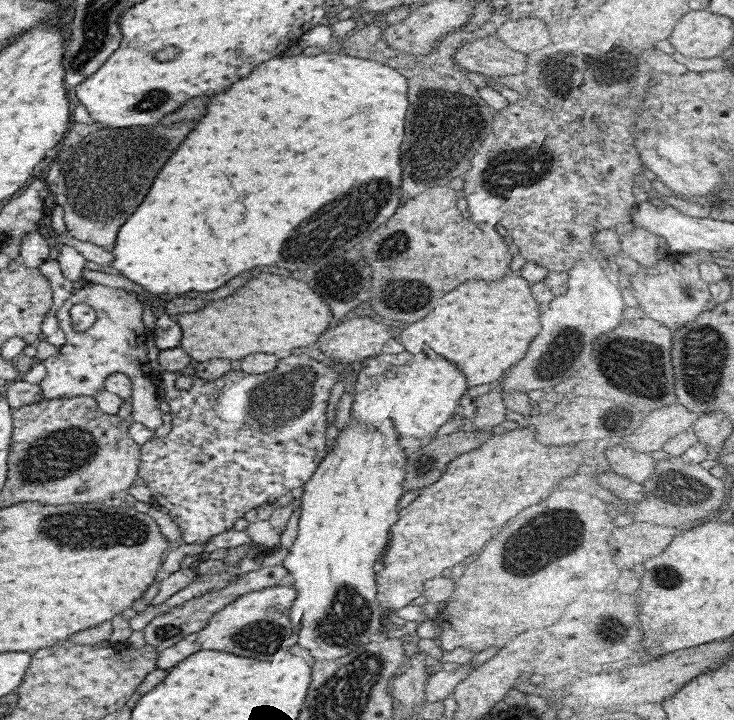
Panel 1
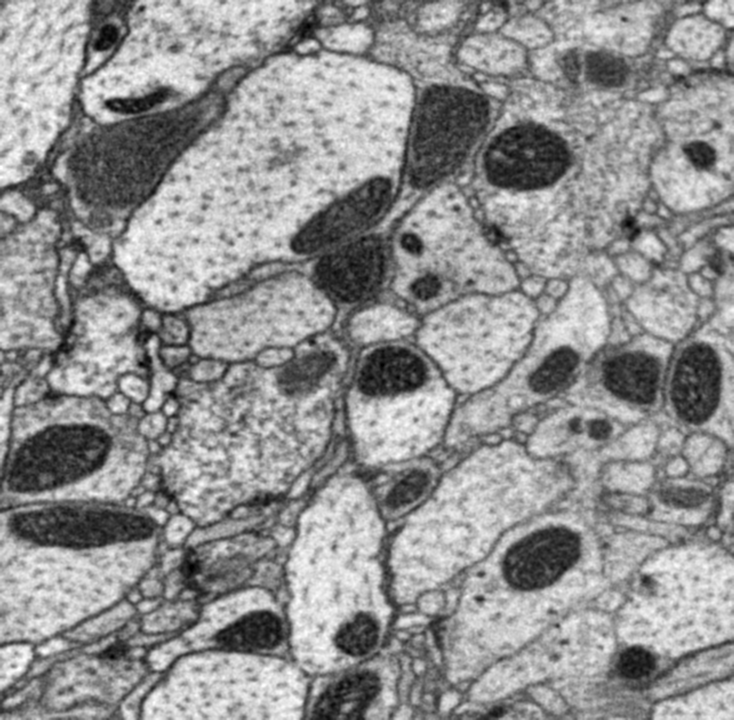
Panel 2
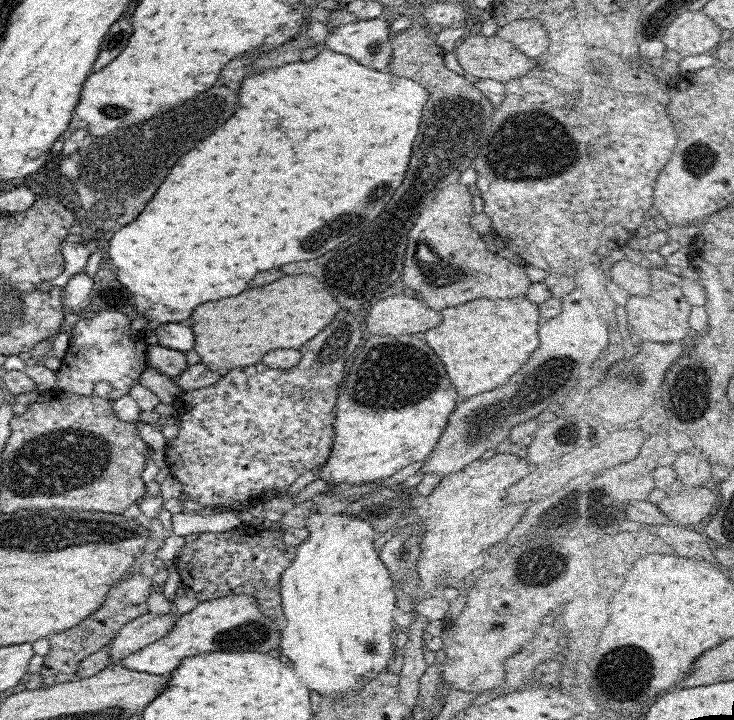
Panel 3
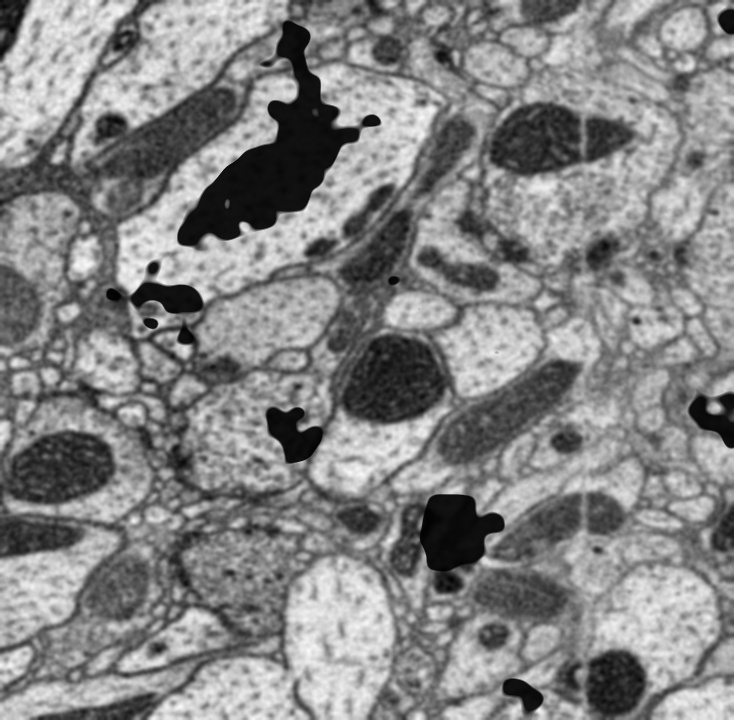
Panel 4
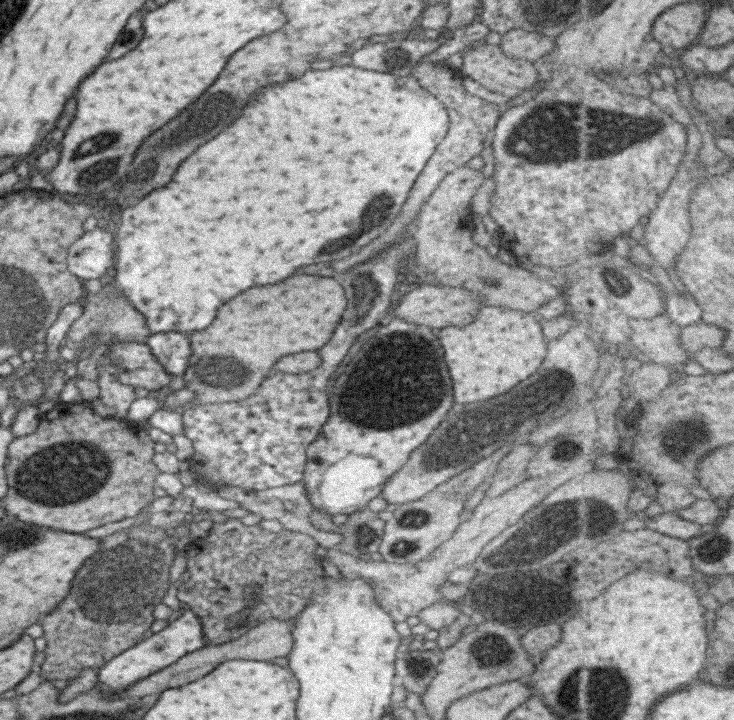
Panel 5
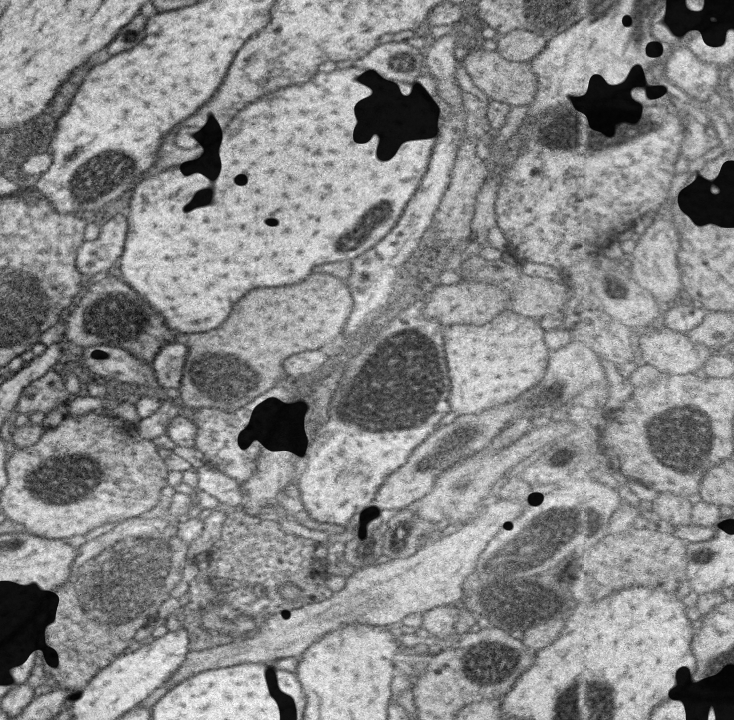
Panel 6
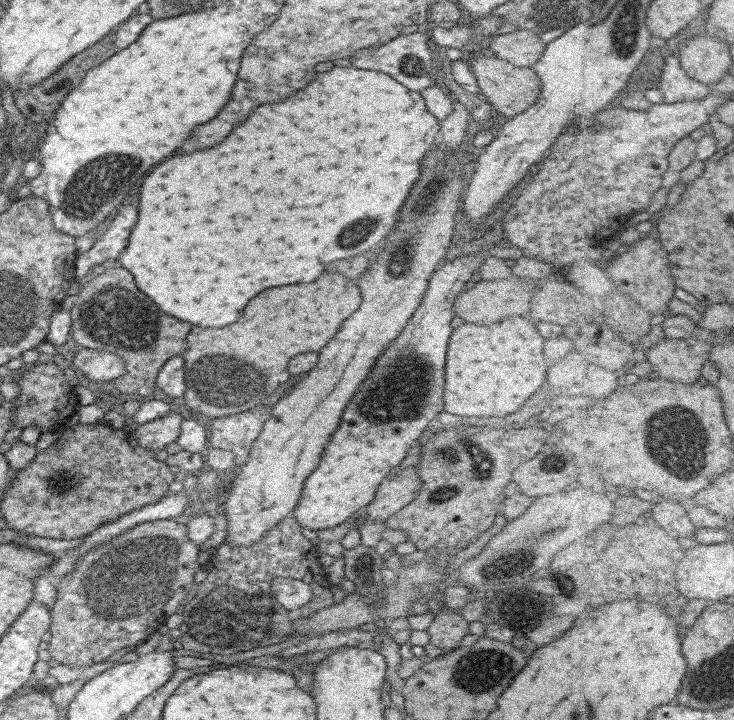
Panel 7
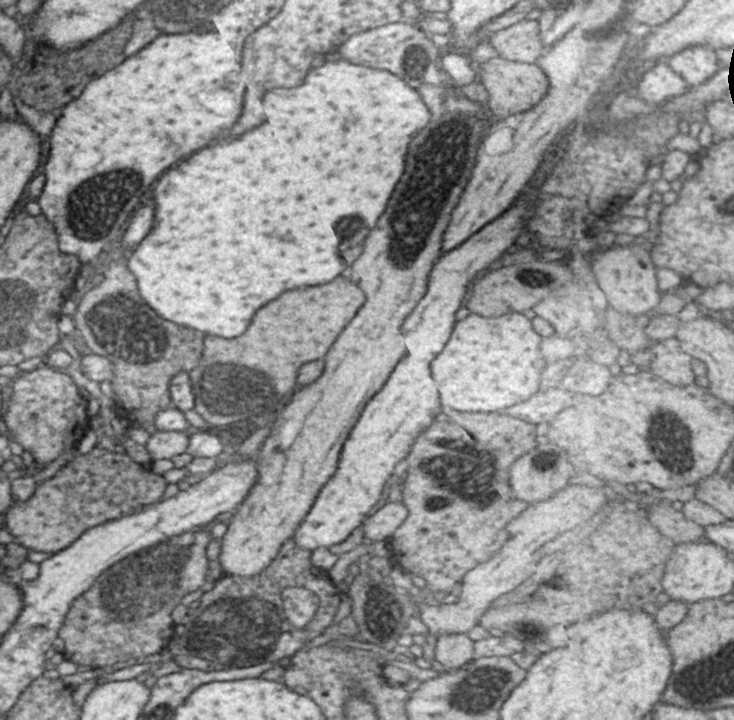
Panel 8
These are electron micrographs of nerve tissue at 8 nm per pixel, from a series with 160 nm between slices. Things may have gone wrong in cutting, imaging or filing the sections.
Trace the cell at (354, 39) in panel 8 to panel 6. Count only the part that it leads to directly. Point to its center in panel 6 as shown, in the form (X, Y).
(397, 61)

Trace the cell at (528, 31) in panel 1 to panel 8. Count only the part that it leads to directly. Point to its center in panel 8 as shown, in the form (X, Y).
(520, 42)

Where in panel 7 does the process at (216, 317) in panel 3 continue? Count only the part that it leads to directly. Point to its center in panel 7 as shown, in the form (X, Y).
(223, 369)

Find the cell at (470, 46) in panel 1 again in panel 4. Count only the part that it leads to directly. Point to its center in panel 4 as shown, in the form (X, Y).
(489, 62)

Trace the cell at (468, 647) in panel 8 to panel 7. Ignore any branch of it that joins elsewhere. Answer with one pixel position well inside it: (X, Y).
(447, 629)

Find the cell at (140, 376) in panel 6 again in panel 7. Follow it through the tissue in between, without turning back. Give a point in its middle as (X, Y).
(95, 365)

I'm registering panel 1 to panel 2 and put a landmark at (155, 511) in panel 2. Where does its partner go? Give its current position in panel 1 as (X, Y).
(151, 518)

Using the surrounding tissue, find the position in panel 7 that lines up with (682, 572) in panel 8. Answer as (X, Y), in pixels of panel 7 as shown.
(686, 580)

